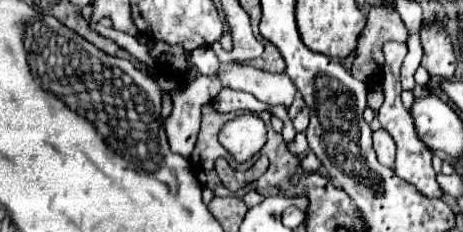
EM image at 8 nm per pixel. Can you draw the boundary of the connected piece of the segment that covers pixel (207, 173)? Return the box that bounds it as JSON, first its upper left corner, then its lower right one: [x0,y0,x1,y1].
[189,106,245,198]

